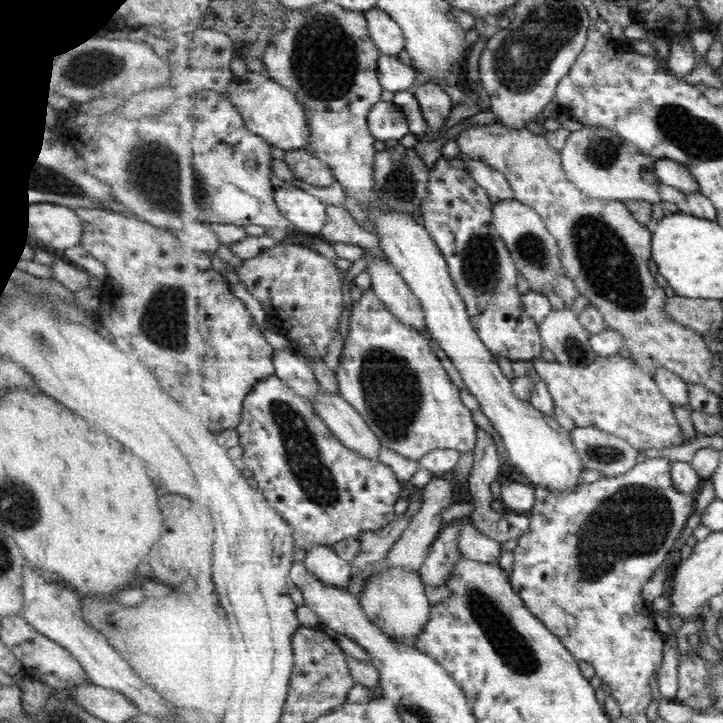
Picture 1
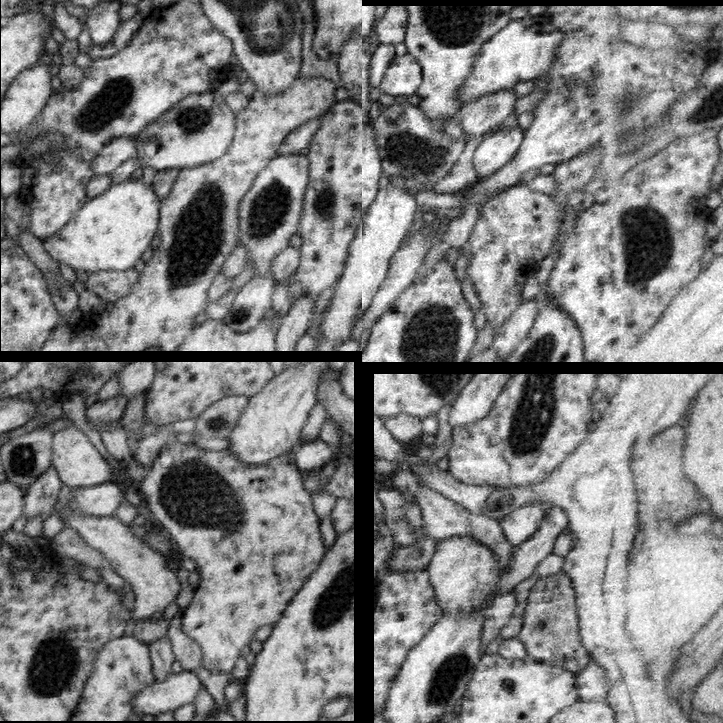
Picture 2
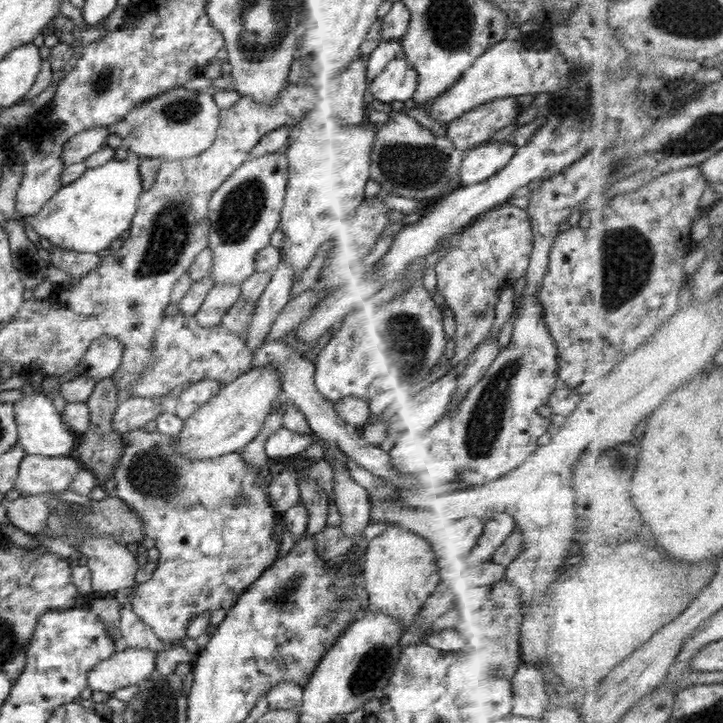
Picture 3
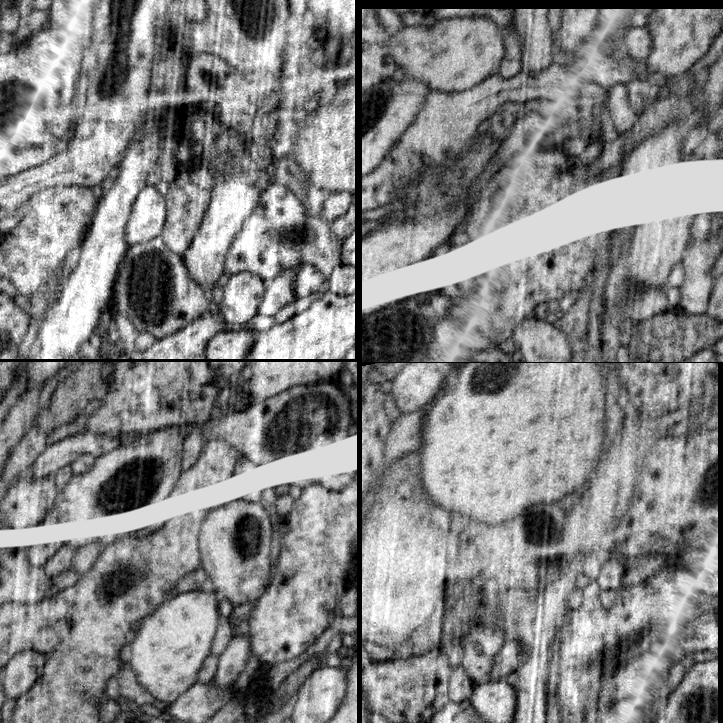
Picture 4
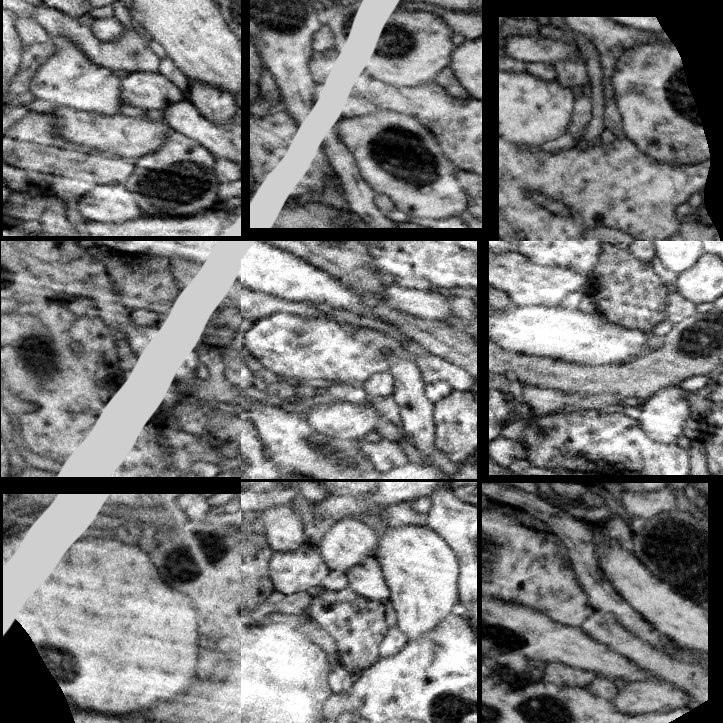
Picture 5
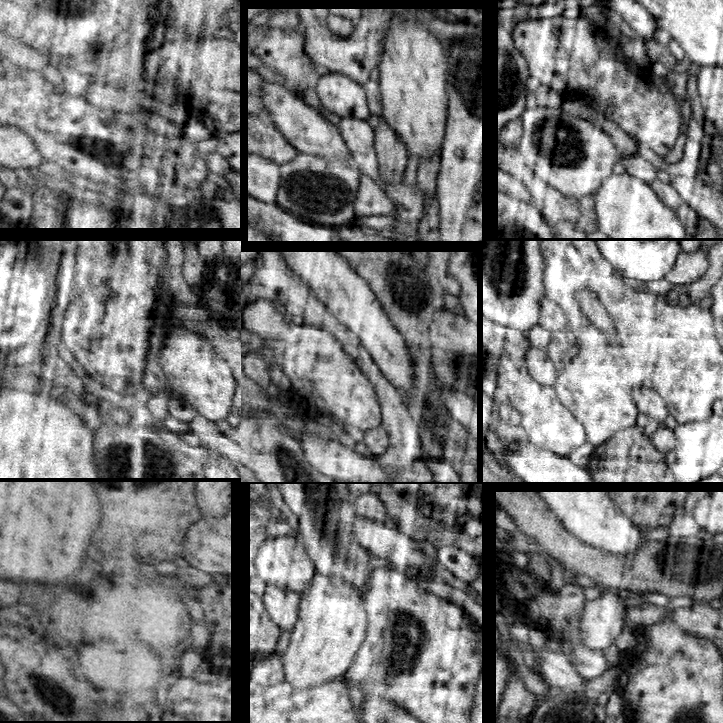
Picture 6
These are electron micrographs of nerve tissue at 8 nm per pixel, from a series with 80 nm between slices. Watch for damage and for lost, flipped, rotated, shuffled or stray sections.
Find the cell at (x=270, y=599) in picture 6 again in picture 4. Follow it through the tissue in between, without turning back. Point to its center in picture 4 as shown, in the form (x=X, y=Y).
(x=459, y=719)

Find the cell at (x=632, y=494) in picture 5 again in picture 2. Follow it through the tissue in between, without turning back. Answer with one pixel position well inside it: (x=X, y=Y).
(x=178, y=689)

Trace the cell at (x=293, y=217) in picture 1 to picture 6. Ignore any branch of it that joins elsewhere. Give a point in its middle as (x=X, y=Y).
(x=254, y=175)

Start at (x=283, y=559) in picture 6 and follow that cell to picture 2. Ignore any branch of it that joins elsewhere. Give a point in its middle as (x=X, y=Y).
(x=518, y=526)

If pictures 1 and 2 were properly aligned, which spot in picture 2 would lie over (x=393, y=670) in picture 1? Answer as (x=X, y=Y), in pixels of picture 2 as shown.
(x=473, y=628)

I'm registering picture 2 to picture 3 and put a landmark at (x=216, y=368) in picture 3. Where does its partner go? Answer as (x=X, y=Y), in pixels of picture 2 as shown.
(x=244, y=382)

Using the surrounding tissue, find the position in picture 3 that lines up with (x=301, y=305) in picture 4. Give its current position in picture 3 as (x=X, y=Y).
(x=376, y=26)

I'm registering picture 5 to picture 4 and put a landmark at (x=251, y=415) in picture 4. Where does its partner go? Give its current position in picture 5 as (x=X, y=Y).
(x=269, y=46)

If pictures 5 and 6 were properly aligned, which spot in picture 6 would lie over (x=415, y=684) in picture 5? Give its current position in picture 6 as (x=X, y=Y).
(x=274, y=717)

